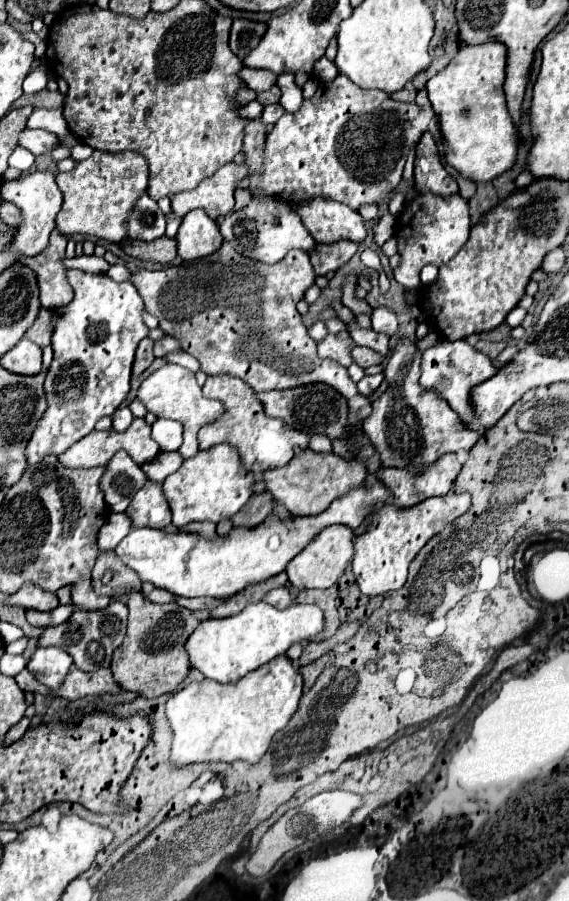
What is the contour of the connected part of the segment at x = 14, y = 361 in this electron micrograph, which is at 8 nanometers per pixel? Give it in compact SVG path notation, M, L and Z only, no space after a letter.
M29 338L19 340L3 358L1 366L15 374L37 374L41 372L41 346Z

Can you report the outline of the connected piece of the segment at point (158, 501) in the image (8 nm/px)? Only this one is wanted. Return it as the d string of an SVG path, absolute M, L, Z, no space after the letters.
M147 482L131 500L131 504L127 506L125 514L131 518L131 524L133 528L165 528L171 524L171 510L169 510L169 504L161 492L161 484L157 482Z

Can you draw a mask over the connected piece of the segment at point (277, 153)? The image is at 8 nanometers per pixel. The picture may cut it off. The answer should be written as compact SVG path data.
M339 74L333 82L321 84L311 100L303 100L303 106L297 112L285 112L273 124L263 152L263 168L261 172L253 172L249 176L251 190L283 198L289 204L331 198L347 204L353 210L359 210L365 204L389 200L401 182L409 150L415 148L423 134L413 126L413 120L419 112L421 108L413 102L397 102L383 90L363 90Z

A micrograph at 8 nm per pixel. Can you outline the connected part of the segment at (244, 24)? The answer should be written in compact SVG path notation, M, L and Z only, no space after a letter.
M235 18L233 28L231 28L231 36L229 36L229 46L231 46L233 54L237 54L237 58L243 60L261 42L265 30L267 30L265 22Z

